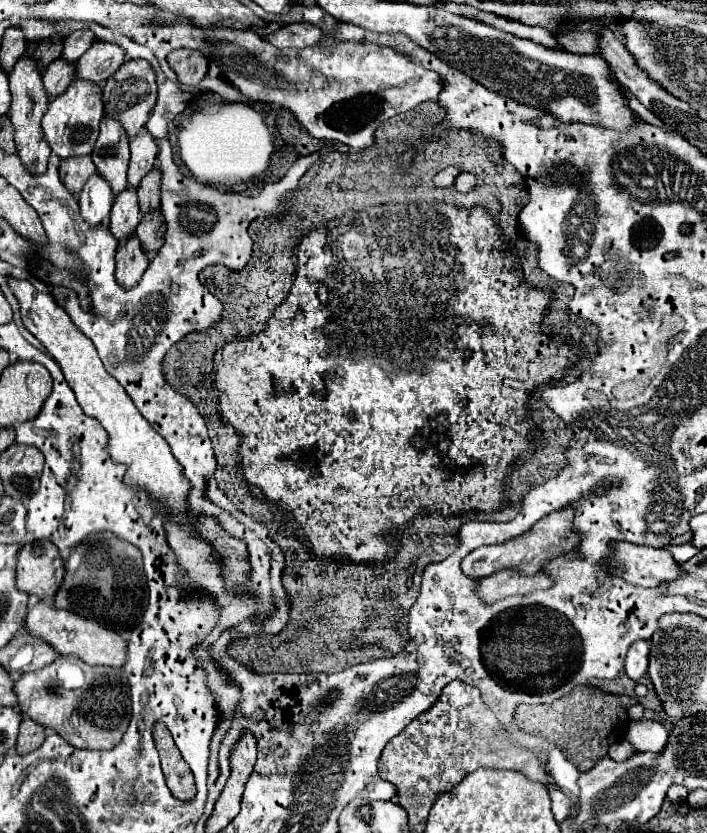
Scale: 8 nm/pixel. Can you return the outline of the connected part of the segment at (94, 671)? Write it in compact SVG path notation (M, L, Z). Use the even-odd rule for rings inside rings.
M61 659L53 661L51 665L39 669L39 671L31 671L31 673L23 673L17 681L15 681L15 695L17 695L17 705L19 711L23 715L27 715L29 719L37 721L39 725L57 731L67 743L71 743L73 747L79 749L113 749L115 745L119 745L121 737L127 731L129 725L129 717L131 717L131 699L129 699L129 681L123 673L123 669L113 669L113 667L89 667L83 661L75 659L75 663L83 669L85 677L85 685L77 691L69 691L69 695L59 695L57 687L59 681L57 677L57 669L61 665Z

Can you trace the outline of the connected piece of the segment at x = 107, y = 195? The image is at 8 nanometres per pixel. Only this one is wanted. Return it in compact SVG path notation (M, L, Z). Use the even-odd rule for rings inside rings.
M93 175L81 195L79 195L79 207L81 207L81 217L87 225L95 227L95 225L101 225L107 217L109 217L109 211L111 211L111 205L113 205L113 195L111 195L111 187L107 181L103 181L103 177L99 175Z

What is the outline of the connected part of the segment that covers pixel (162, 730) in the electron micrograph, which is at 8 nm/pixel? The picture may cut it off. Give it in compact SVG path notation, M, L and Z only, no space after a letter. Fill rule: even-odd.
M157 723L153 729L153 737L157 743L159 757L161 757L161 767L163 767L165 779L167 779L167 787L181 801L193 799L197 793L193 773L191 773L189 765L185 763L185 759L181 757L177 745L173 743L169 729L163 723Z

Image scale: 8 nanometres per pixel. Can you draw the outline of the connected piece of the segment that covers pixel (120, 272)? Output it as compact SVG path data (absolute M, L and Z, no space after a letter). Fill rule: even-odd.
M135 235L119 245L115 261L117 261L115 279L123 289L133 289L149 265L149 259L143 253Z

